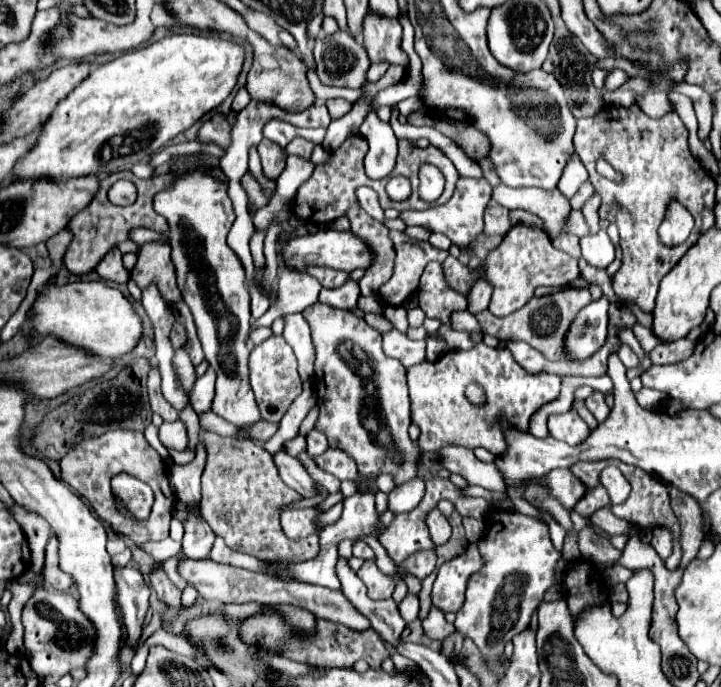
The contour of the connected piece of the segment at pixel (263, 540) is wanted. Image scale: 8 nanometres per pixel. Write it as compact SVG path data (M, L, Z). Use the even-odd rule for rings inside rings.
M200 433L206 447L206 467L202 473L202 517L222 535L234 551L254 551L254 557L264 561L308 561L318 555L318 535L292 541L280 527L280 507L300 499L280 479L274 459L262 449L262 443Z

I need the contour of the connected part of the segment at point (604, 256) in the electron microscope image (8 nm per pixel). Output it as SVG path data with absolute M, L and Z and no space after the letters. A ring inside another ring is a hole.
M610 237L608 239L582 239L582 257L598 269L606 269L614 261L614 245Z

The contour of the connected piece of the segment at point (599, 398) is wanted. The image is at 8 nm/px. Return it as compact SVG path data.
M596 391L594 395L590 395L590 397L586 399L586 407L590 409L590 413L592 413L598 421L606 419L608 413L610 413L610 409L608 409L606 403L604 403L604 395L602 395L600 391Z

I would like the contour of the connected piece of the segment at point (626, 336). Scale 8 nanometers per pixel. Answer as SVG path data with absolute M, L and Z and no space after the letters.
M624 327L624 329L620 329L620 331L618 331L618 337L620 337L620 339L622 339L622 341L624 341L626 345L630 345L630 347L632 347L632 349L636 351L636 355L638 355L640 359L644 357L644 349L640 347L640 343L638 343L638 339L634 337L634 333L632 333L630 329L626 329L626 327Z

